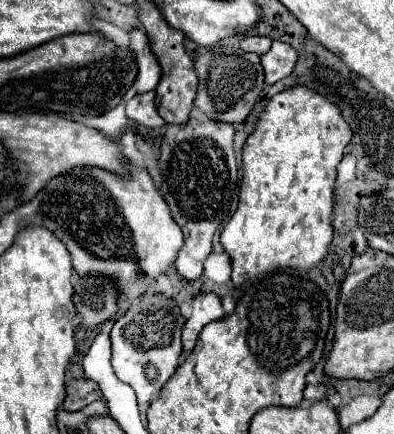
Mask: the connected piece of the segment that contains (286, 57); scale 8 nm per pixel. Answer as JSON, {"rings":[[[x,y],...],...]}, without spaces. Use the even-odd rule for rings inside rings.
{"rings":[[[275,40],[271,50],[261,56],[261,64],[265,70],[265,82],[275,84],[293,72],[297,64],[297,52],[289,44]]]}

